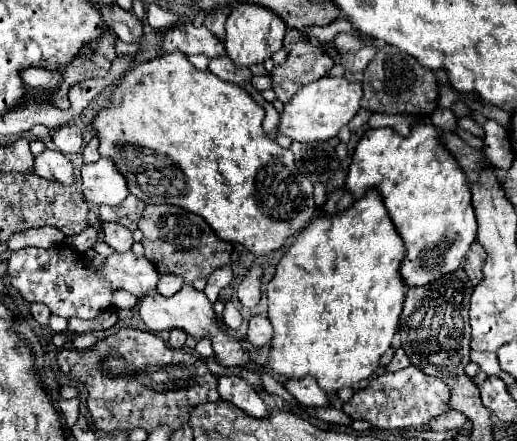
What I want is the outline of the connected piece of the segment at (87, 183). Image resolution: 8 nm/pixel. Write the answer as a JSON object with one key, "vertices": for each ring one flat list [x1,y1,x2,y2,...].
{"vertices":[[101,157,97,163,89,163,81,167,81,189,85,203,89,205,119,205,127,195,127,183,117,169,113,169,113,163,105,157]]}

